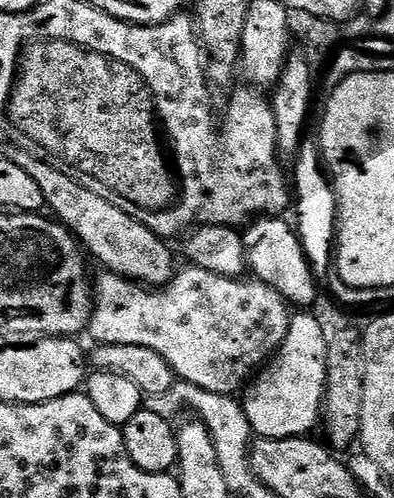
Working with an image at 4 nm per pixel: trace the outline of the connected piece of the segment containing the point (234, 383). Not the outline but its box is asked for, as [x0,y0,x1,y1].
[87,264,290,395]

